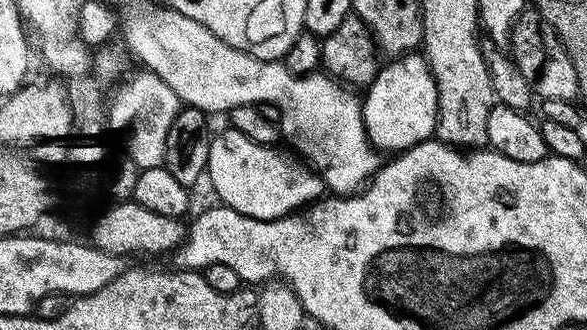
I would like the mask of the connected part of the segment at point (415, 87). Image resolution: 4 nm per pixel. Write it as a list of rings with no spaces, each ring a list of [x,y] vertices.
[[[402,55],[387,64],[387,68],[386,65],[379,67],[378,75],[365,89],[362,121],[366,126],[366,136],[375,149],[390,152],[386,154],[401,154],[435,135],[438,127],[438,91],[425,56]]]

